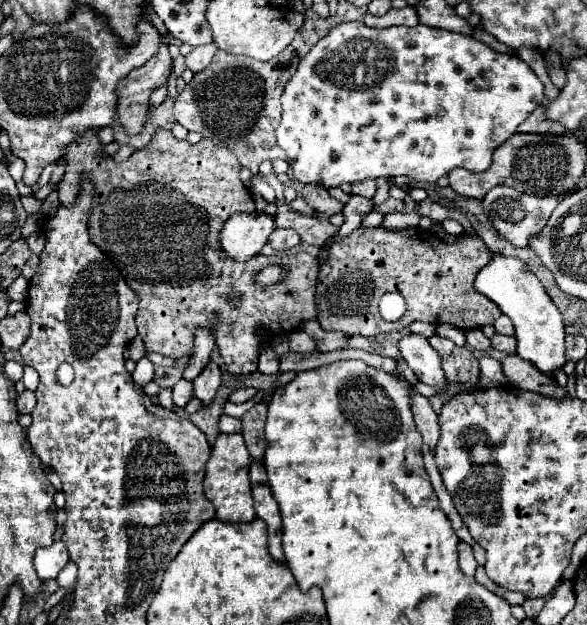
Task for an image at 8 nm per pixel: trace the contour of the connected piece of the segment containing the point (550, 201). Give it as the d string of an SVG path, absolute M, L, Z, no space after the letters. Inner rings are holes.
M496 186L496 188L492 188L484 196L484 200L482 200L484 210L486 210L486 214L490 214L492 224L496 226L498 234L504 236L514 246L528 246L530 238L538 236L542 232L542 228L546 226L550 214L556 210L558 202L560 200L554 198L554 196L538 198L538 196L530 196L530 194L518 192L514 188L508 188L508 186Z

